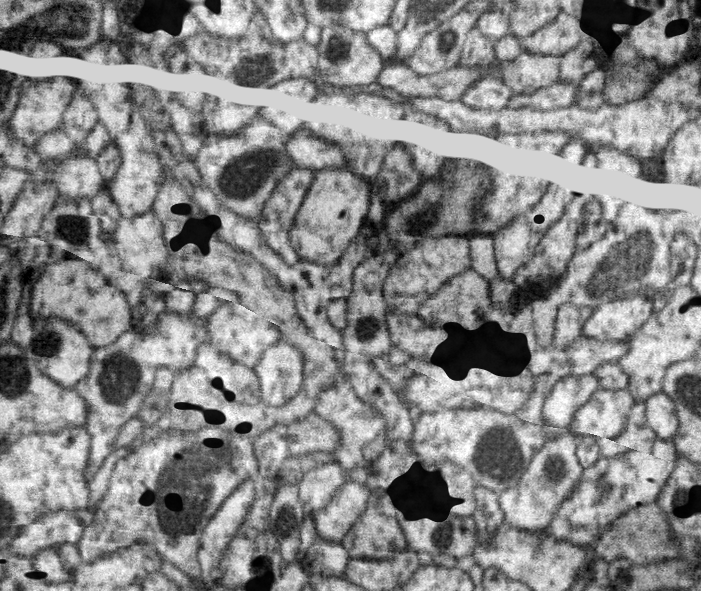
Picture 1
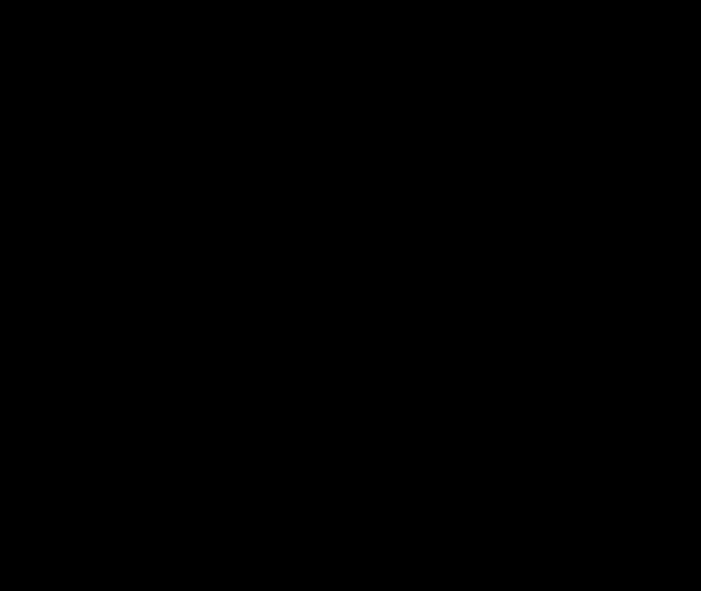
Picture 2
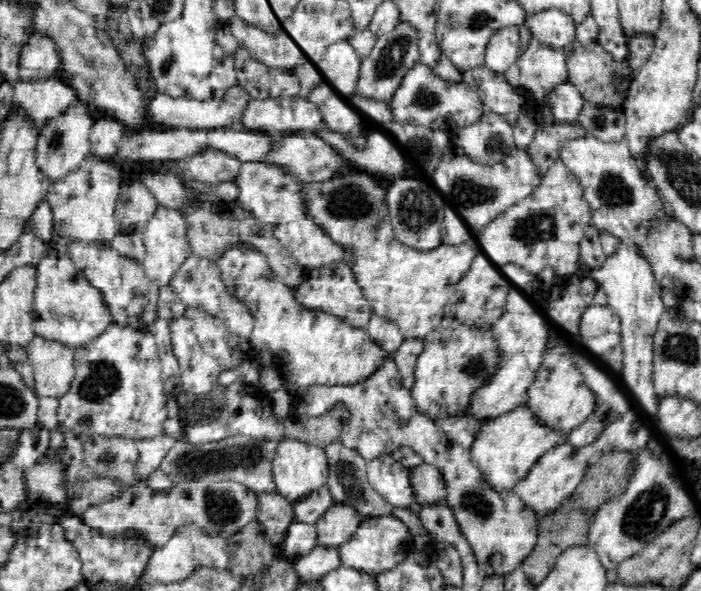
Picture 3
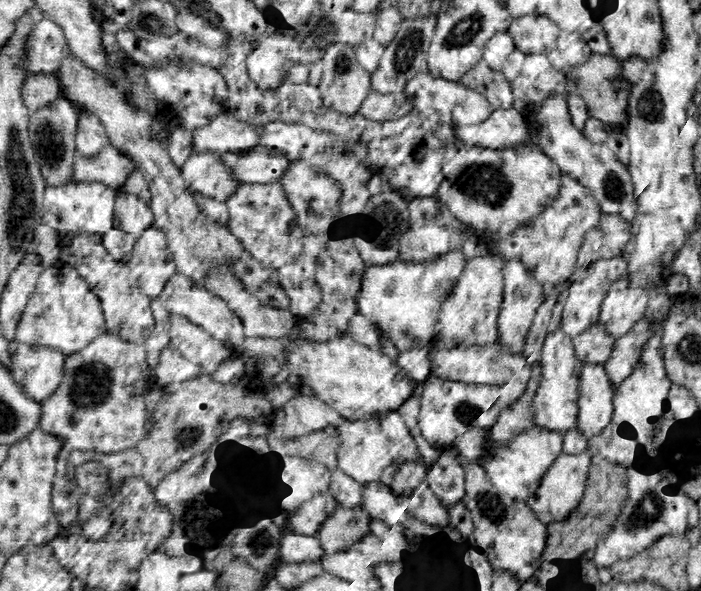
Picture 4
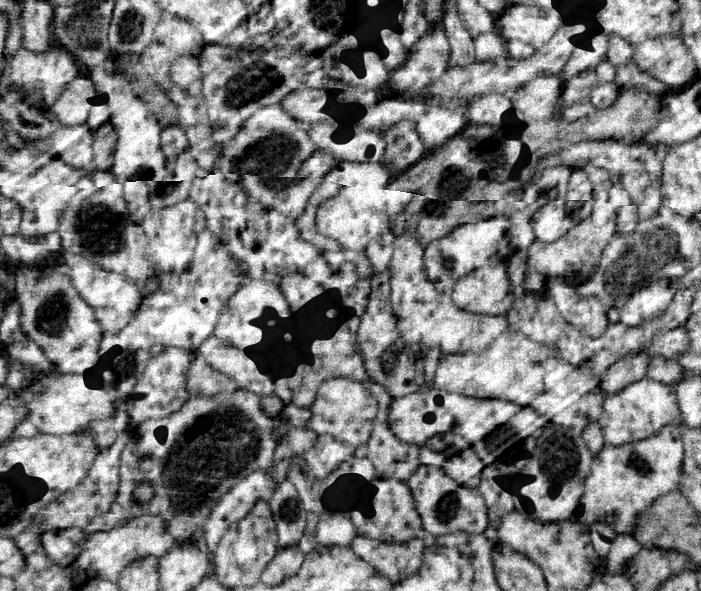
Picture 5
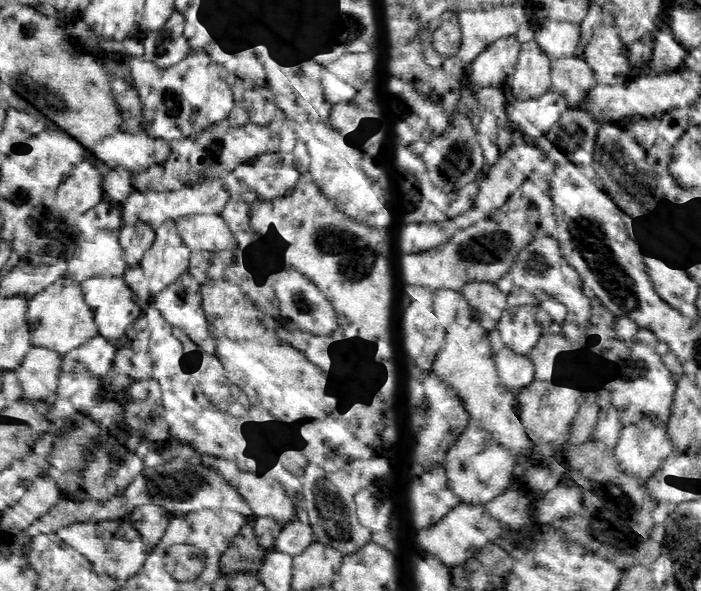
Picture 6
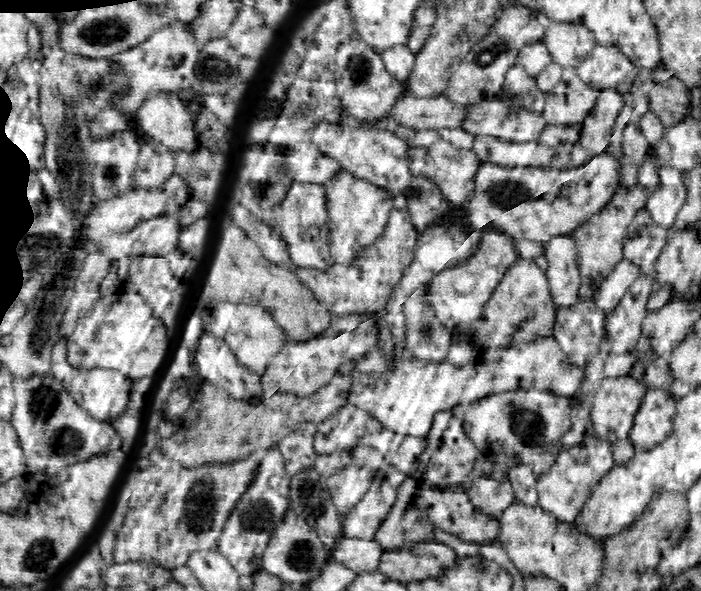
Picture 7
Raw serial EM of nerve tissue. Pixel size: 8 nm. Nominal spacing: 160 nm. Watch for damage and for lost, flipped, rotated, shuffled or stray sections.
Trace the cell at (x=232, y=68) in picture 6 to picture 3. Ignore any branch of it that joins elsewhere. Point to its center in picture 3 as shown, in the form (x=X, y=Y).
(x=322, y=17)

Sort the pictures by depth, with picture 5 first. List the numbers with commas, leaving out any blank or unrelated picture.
5, 1, 7, 4, 3, 6

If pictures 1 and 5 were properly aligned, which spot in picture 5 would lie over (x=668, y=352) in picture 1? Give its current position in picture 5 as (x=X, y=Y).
(x=697, y=342)

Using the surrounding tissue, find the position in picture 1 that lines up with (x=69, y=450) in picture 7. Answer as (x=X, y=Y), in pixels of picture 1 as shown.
(x=26, y=418)

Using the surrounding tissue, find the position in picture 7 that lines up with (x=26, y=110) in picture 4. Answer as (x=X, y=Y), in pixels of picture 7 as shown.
(x=88, y=157)

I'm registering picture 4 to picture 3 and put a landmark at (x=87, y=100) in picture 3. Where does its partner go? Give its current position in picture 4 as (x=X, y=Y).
(x=73, y=115)

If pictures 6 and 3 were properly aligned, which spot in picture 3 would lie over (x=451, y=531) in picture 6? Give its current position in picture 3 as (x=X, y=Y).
(x=531, y=472)

